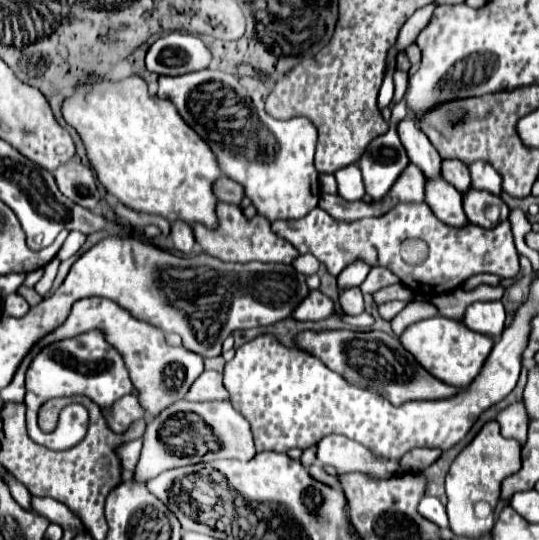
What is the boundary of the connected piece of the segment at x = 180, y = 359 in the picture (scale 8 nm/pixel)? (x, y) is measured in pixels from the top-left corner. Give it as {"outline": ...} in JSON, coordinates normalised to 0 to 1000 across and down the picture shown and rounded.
{"outline":[[[187,550],[147,554],[135,565],[124,594],[106,613],[87,620],[80,631],[83,639],[95,639],[95,635],[150,620],[169,609],[187,609],[195,617],[195,631],[202,631],[202,639],[210,639],[224,654],[232,680],[239,687],[243,709],[258,724],[254,739],[262,743],[262,754],[280,776],[291,772],[291,765],[299,765],[314,750],[321,750],[321,743],[340,739],[351,717],[358,713],[358,706],[377,691],[377,665],[369,657],[340,643],[310,639],[299,609],[280,606],[265,594],[254,594],[206,554],[187,554]]]}

